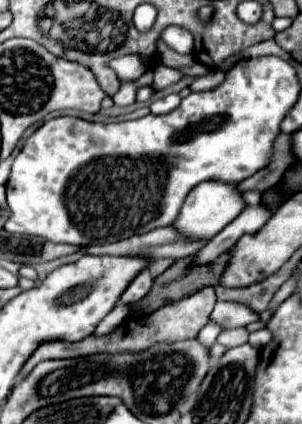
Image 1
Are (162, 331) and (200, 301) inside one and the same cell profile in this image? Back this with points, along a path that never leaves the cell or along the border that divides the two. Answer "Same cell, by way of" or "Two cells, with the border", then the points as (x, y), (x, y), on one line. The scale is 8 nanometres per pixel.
Same cell, by way of (179, 314)

